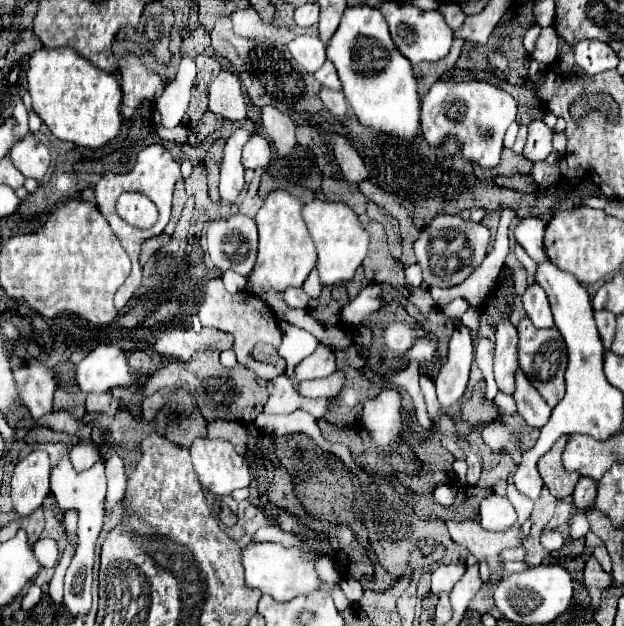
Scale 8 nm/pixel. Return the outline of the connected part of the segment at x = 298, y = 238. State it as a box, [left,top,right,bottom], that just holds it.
[251,189,317,293]

